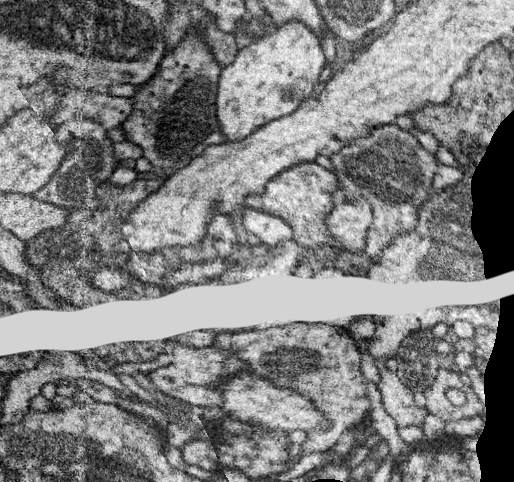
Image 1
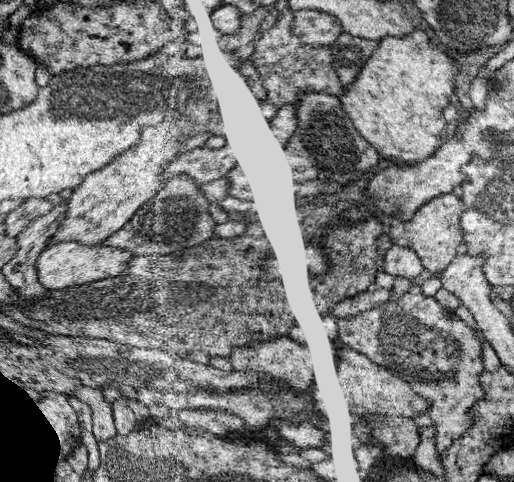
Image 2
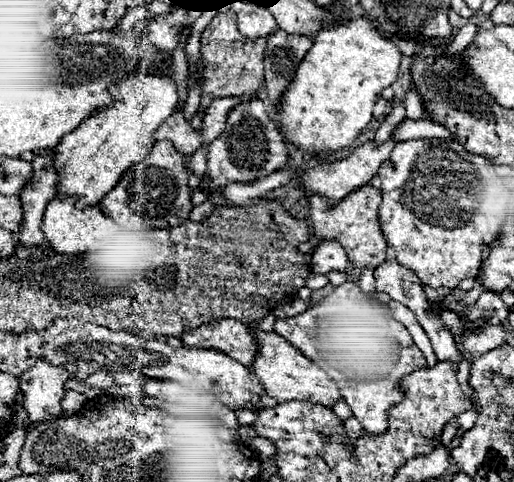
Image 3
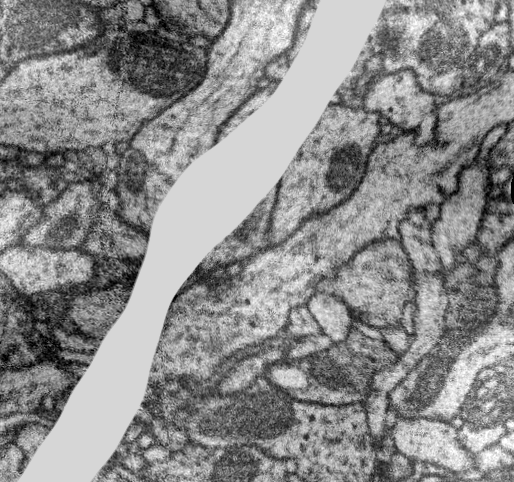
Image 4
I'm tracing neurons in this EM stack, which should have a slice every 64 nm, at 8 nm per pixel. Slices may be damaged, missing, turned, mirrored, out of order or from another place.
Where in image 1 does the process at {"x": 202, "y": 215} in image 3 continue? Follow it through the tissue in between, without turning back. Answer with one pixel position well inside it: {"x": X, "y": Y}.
{"x": 120, "y": 176}

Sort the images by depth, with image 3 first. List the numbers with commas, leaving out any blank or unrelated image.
3, 2, 1, 4

